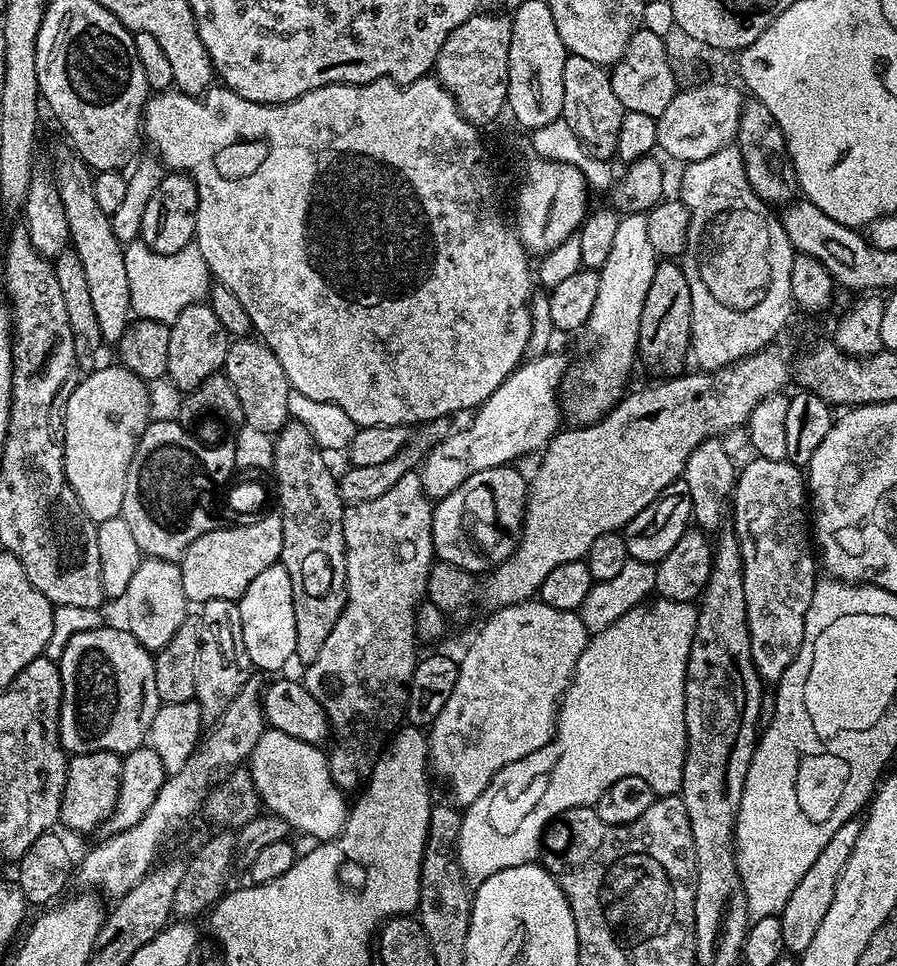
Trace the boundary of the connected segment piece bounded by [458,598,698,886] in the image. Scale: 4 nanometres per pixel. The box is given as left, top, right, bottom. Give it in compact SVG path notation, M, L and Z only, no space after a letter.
M656 598L651 602L639 604L634 610L622 614L622 618L618 618L618 622L614 622L614 626L606 626L606 630L595 633L589 639L586 650L582 650L582 658L578 658L578 666L574 670L572 681L568 684L561 699L560 707L556 713L556 735L553 736L551 742L536 752L526 754L526 758L518 758L518 762L510 762L510 766L502 766L502 770L498 770L498 774L494 774L494 778L486 786L486 790L482 790L482 794L478 794L475 802L463 809L462 830L458 838L458 862L462 866L469 885L480 884L486 878L490 878L490 874L498 874L498 870L533 863L541 855L542 837L550 821L571 808L595 806L598 798L602 798L602 790L606 790L606 786L618 782L618 778L626 778L627 776L642 778L642 782L646 782L660 796L679 793L682 770L684 769L684 751L688 745L686 714L684 713L684 683L686 682L690 646L694 642L697 611L695 603L687 604L686 602Z

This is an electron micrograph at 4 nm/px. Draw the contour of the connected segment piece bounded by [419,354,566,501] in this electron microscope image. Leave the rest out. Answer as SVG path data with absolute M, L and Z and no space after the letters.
M536 354L525 359L504 379L502 386L498 386L498 390L494 390L494 394L490 394L490 398L475 409L471 417L472 428L465 432L454 430L441 444L435 444L430 449L419 469L420 481L428 497L433 501L440 500L458 490L458 486L462 486L462 482L475 472L502 468L516 462L519 456L539 453L547 448L562 428L558 393L560 381L566 373L566 361L552 355Z

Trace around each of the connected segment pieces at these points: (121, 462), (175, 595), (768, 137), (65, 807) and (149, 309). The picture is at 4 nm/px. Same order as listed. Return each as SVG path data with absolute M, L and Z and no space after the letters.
M100 366L89 371L72 391L64 407L64 473L74 494L78 494L78 502L82 502L82 510L86 510L97 526L120 515L122 494L126 494L126 474L130 470L134 450L153 415L152 400L148 397L149 385L130 369L115 367Z
M141 559L138 570L134 570L134 578L130 578L130 586L122 597L124 612L128 615L126 627L138 638L138 642L155 654L165 648L178 634L178 626L189 619L190 602L186 598L186 590L182 590L182 574L179 563L171 560Z
M748 98L743 101L734 144L740 149L742 162L746 166L746 178L758 198L770 206L784 206L797 195L796 172L790 167L788 143L782 134L782 126L774 122L774 114L770 114L770 110L766 110L760 100Z
M117 752L78 754L68 761L66 786L62 794L59 823L72 832L92 832L96 827L107 825L110 814L118 802L123 759Z
M133 240L125 245L124 261L127 281L130 282L132 310L139 319L171 324L182 310L203 303L211 293L211 272L202 252L194 244L174 254L162 255L144 241Z

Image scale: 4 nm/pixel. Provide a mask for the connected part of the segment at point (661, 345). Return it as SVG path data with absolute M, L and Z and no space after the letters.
M661 259L646 294L646 306L642 306L639 359L644 359L646 367L661 372L661 377L671 378L685 371L684 359L689 359L691 343L690 282L686 282L684 269L675 259Z

